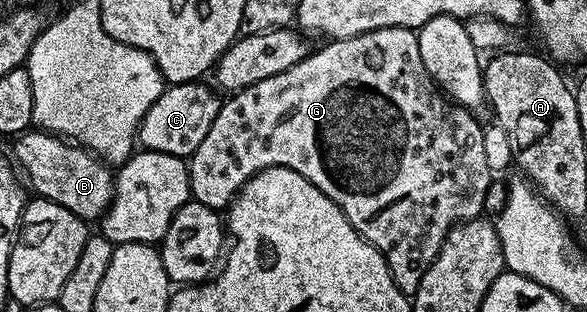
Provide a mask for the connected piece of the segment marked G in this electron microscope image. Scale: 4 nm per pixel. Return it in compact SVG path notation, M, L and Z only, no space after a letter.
M387 27L323 45L298 61L294 69L266 77L266 81L258 81L258 85L250 85L221 102L210 133L187 160L191 198L223 212L260 171L267 167L294 169L322 189L340 206L356 232L377 247L400 292L415 296L448 231L468 219L481 218L480 210L492 187L484 131L477 116L441 94L426 73L413 28Z

